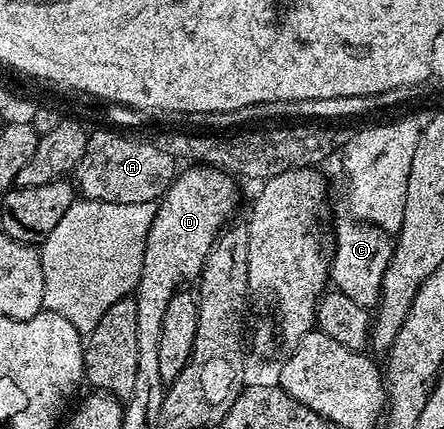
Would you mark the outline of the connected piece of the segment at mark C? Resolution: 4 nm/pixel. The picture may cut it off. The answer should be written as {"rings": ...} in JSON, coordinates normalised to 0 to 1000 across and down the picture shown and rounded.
{"rings":[[[784,510],[759,522],[759,571],[750,587],[745,578],[745,662],[757,678],[782,685],[791,704],[809,704],[809,713],[840,723],[858,702],[858,669],[885,599],[887,562],[878,543],[860,541],[842,522]]]}

